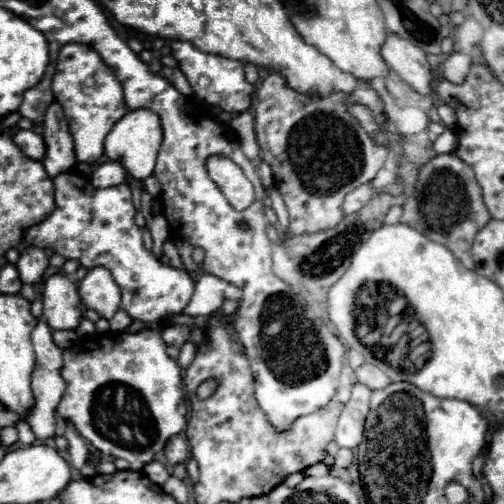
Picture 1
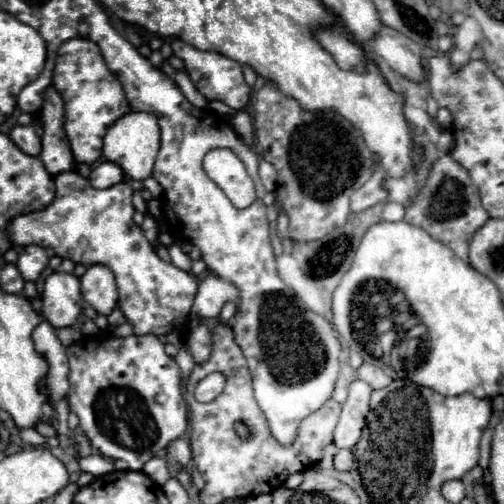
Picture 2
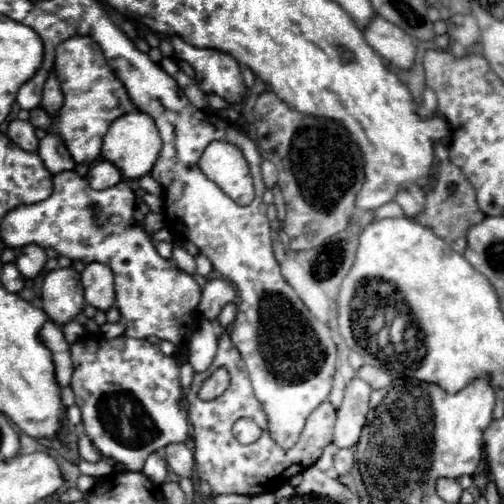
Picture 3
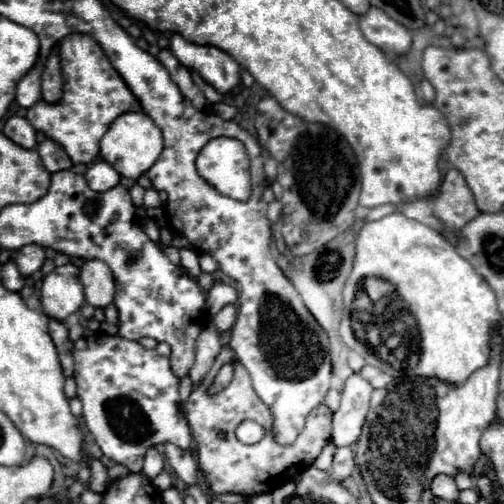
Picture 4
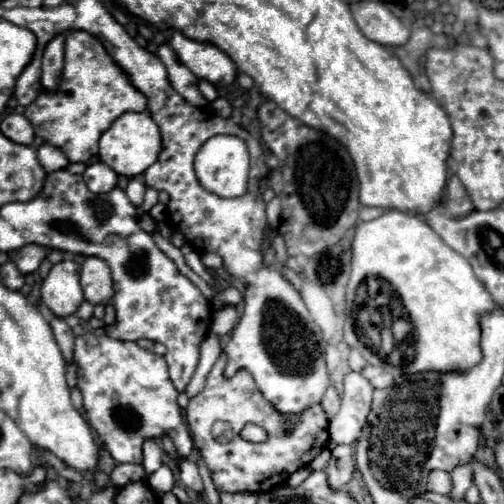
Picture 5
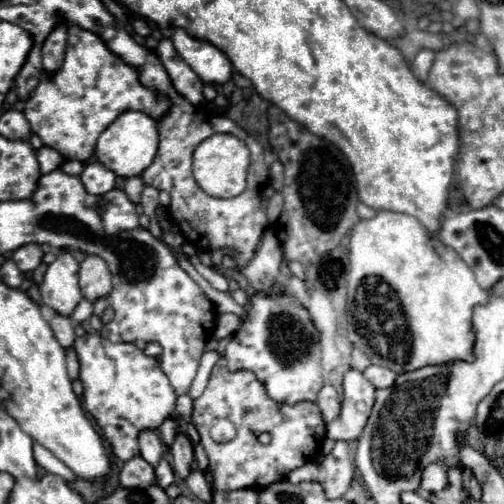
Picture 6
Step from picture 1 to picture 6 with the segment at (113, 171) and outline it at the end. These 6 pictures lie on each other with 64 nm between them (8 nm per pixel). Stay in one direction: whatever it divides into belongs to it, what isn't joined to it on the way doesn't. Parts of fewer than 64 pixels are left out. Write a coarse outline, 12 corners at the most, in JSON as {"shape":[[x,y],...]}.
{"shape":[[100,162],[86,164],[80,178],[90,194],[106,194],[116,174]]}

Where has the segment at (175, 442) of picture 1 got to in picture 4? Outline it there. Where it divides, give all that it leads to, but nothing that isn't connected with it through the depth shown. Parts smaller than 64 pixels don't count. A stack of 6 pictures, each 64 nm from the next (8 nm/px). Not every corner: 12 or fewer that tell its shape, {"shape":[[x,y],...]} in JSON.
{"shape":[[166,444],[166,458],[182,482],[198,482],[190,450]]}

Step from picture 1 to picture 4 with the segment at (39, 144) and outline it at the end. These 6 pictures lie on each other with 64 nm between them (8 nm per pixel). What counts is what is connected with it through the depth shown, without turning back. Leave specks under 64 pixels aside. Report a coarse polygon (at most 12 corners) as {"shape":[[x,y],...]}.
{"shape":[[12,116],[4,134],[22,148],[36,148],[36,130],[26,118]]}

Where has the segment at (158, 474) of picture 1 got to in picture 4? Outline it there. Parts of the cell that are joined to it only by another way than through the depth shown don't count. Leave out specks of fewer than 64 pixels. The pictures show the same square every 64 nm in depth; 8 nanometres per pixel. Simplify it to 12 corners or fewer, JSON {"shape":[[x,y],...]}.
{"shape":[[150,448],[142,474],[154,480],[164,472],[164,456]]}

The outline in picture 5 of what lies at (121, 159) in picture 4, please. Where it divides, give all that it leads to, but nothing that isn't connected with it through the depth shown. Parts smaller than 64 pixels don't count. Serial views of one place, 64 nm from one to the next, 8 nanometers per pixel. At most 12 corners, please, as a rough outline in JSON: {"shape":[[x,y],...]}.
{"shape":[[148,112],[122,114],[100,138],[100,160],[142,176],[162,150]]}

